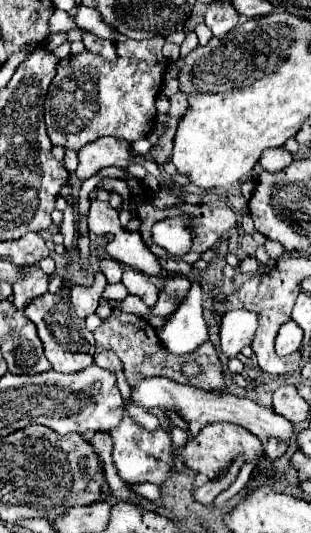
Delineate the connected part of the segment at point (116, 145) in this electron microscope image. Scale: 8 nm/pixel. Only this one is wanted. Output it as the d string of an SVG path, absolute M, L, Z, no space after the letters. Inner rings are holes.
M108 136L108 138L98 138L96 142L84 146L78 152L78 158L80 158L80 164L76 168L76 176L80 180L86 180L94 176L98 170L108 166L116 166L124 170L128 164L132 164L134 152L128 140Z

